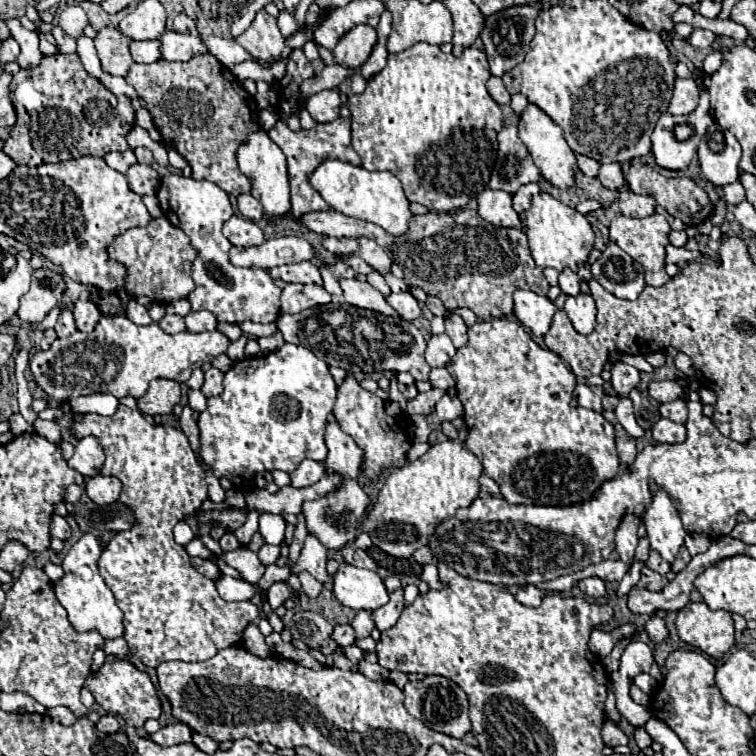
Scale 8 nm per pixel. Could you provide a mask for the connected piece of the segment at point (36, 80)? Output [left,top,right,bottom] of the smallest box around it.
[3,53,135,167]

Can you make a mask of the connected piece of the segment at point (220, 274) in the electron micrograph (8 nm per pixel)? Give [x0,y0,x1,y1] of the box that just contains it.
[157,175,281,323]

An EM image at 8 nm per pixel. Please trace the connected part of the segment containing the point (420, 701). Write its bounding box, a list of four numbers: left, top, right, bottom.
[403,675,471,737]

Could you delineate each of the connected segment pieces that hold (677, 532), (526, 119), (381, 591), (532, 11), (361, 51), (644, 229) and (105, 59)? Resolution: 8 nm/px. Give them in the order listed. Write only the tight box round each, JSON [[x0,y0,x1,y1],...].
[[643,483,687,563],[519,103,577,189],[333,563,389,611],[481,5,537,77],[331,25,377,69],[609,213,671,287],[95,27,133,77]]

